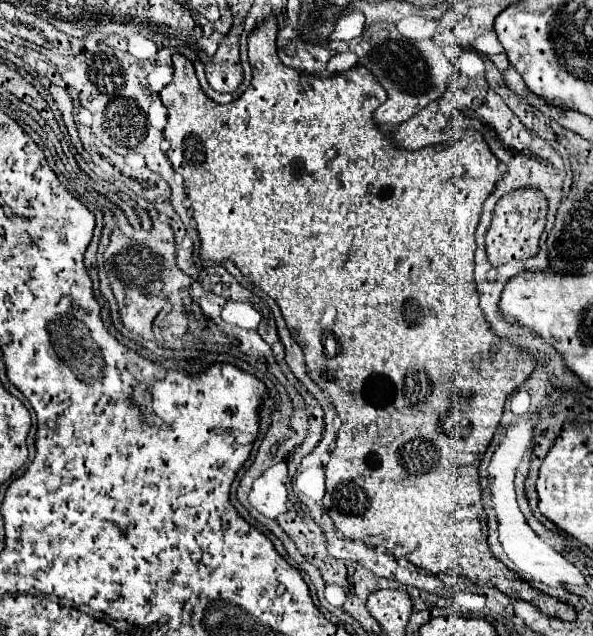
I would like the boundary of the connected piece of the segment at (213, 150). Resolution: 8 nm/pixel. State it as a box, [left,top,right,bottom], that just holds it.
[160,16,576,620]

